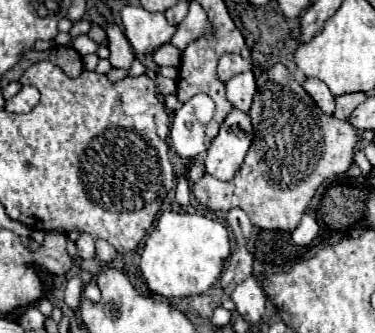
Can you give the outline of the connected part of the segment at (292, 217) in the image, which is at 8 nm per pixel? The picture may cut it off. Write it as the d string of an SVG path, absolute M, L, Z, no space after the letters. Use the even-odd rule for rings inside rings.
M282 63L264 71L256 83L258 91L248 113L256 135L240 171L232 181L218 181L206 173L194 183L192 191L198 203L208 209L228 211L242 207L256 227L292 231L306 213L316 189L328 177L336 177L352 165L358 131L348 121L322 115ZM260 157L270 157L270 161Z

